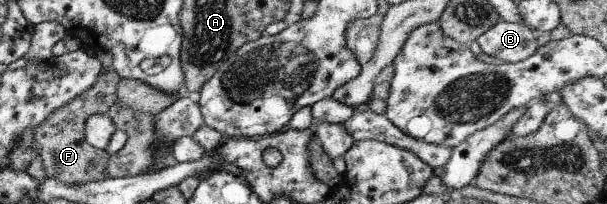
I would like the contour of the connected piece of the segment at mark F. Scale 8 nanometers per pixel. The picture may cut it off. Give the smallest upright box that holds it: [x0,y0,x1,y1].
[32,67,119,185]

